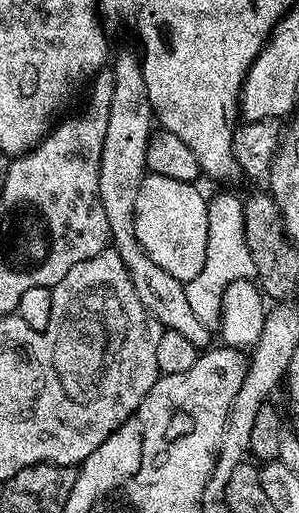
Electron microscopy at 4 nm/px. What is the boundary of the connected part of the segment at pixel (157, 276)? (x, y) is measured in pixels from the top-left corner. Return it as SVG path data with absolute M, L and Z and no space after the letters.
M131 53L114 54L113 95L109 107L109 127L105 127L105 143L101 147L101 171L98 187L101 205L105 207L105 217L109 219L111 245L121 255L121 263L129 271L138 298L164 329L172 329L185 335L200 351L212 344L212 330L193 315L186 298L184 282L173 279L167 271L157 267L141 247L135 234L135 208L137 191L141 191L143 178L147 176L147 148L153 132L153 114L149 103L149 91L145 91L143 63Z

